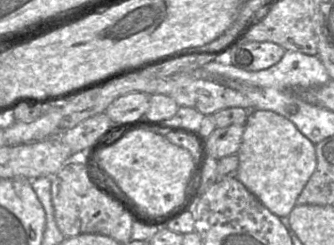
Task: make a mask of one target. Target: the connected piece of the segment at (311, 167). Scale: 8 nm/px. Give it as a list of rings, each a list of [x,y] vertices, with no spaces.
[[[249,110],[237,156],[237,179],[278,217],[289,216],[317,166],[315,145],[289,119],[269,110]]]

